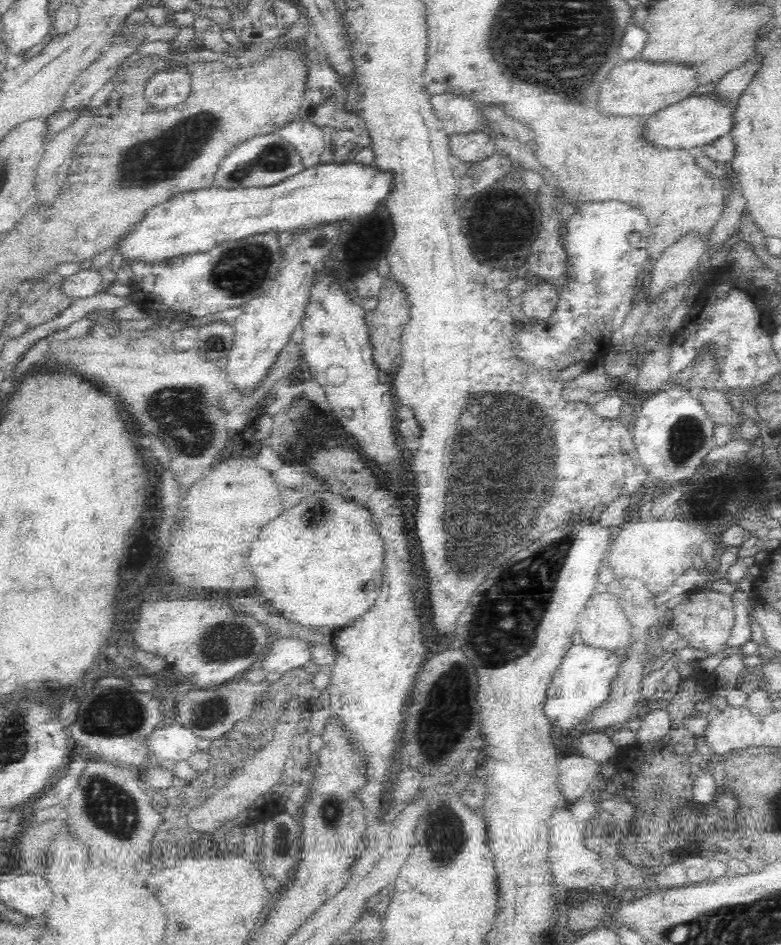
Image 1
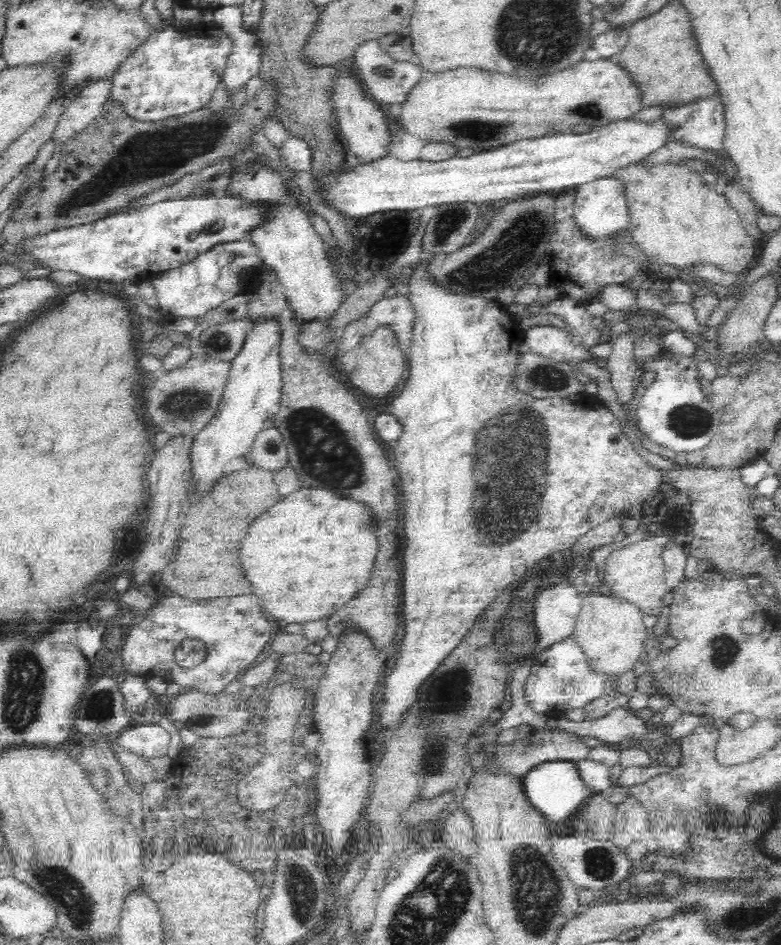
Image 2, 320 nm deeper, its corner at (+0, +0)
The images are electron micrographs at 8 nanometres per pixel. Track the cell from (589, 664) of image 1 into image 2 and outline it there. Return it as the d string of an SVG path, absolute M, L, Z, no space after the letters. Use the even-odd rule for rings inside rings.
M573 635L542 649L532 661L525 685L525 698L532 712L538 715L550 717L574 708L586 709L602 696L616 694L616 682L620 676L594 671Z

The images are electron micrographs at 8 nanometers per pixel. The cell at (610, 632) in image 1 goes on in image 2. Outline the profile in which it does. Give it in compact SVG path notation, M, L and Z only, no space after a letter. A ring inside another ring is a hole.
M593 589L593 594L590 594L590 596L586 596L586 598L582 598L582 610L580 610L578 614L578 618L575 624L575 629L572 635L576 639L576 642L580 645L580 648L582 648L582 650L584 651L586 657L588 657L588 663L590 663L590 666L594 671L602 674L621 676L622 674L628 672L628 670L632 670L635 664L645 657L645 652L646 652L645 650L647 646L646 644L644 644L644 642L647 642L651 635L651 631L648 630L648 632L646 632L646 630L648 629L644 628L644 622L642 622L642 616L638 614L638 610L636 610L636 606L630 606L628 602L618 602L616 598L608 598L608 595L594 596L594 589Z

